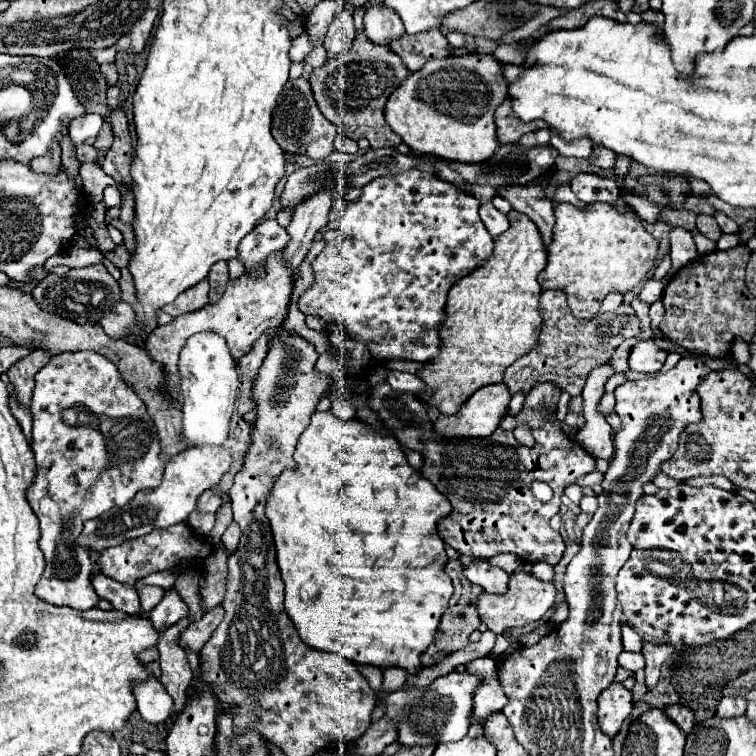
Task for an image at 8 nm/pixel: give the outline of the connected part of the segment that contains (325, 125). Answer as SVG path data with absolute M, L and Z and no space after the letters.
M300 77L298 81L288 81L286 83L284 91L278 97L278 105L274 109L272 135L282 145L282 149L286 153L308 155L312 159L326 159L334 151L334 137L338 135L338 129L334 127L334 123L330 123L318 111L308 79Z

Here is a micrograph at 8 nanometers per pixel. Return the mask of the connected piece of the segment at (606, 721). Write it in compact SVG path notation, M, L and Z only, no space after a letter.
M612 683L598 697L598 723L602 731L614 737L620 731L622 721L632 711L632 693L622 683Z

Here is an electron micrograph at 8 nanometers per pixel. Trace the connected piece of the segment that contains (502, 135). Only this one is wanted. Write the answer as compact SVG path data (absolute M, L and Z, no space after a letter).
M506 99L494 113L494 121L496 121L496 135L498 135L498 143L506 145L506 143L518 143L522 135L534 131L534 129L542 129L546 127L546 123L534 121L534 123L522 123L520 119L516 119L510 111L510 101Z

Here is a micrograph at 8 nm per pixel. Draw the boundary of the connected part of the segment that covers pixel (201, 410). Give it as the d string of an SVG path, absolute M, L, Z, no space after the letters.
M210 331L192 335L180 353L178 367L182 375L182 439L186 441L188 449L202 445L224 445L228 441L230 417L238 395L238 373L226 341Z

